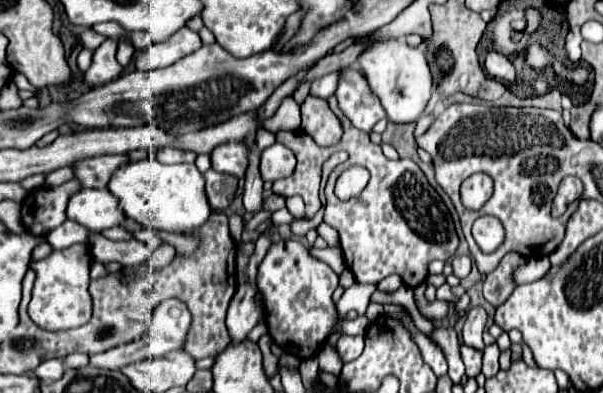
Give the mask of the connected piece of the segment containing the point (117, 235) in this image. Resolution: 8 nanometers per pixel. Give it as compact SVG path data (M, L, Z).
M122 227L106 229L106 231L104 231L104 237L112 239L112 241L128 241L128 239L134 239L134 235L132 235L132 233L128 233L128 231L126 231L126 229L122 229Z

